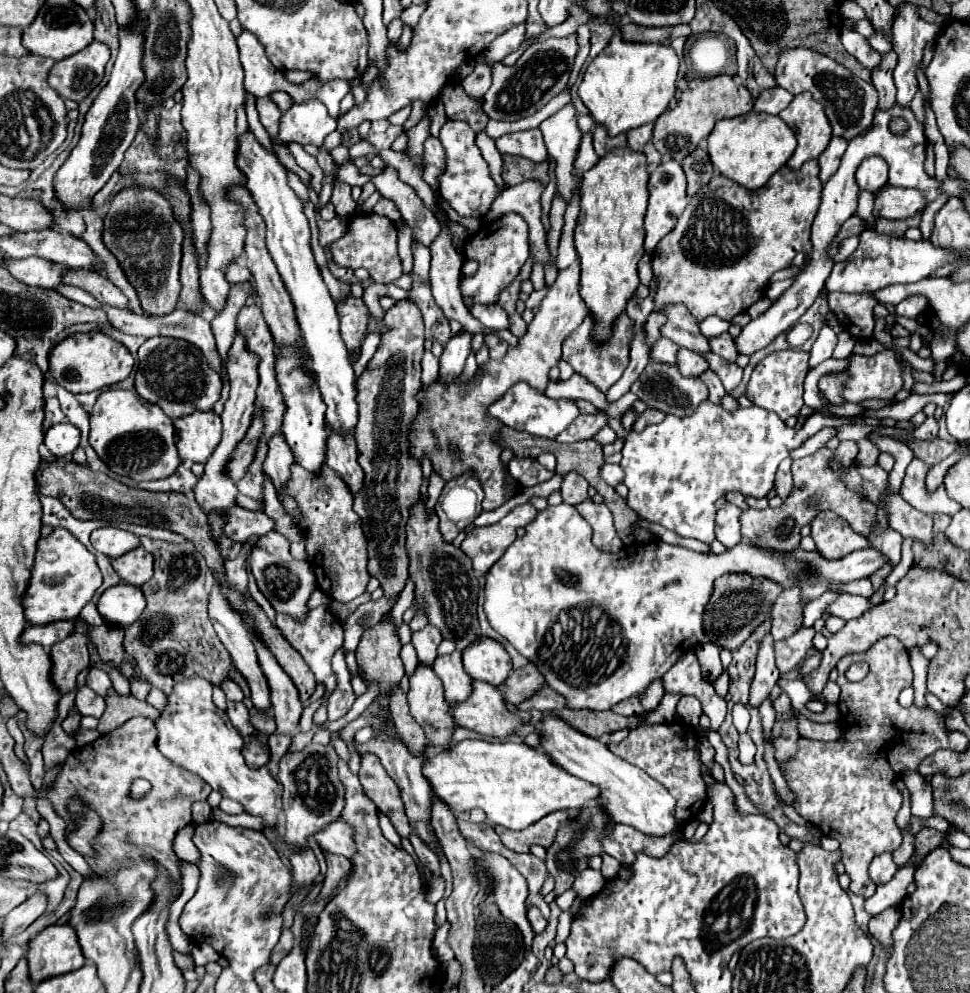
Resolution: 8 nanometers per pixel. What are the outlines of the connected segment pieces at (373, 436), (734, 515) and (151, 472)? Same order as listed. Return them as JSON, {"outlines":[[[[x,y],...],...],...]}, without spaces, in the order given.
{"outlines":[[[[409,299],[397,301],[385,315],[391,333],[381,337],[381,343],[357,379],[359,423],[355,427],[355,441],[359,451],[359,465],[365,471],[365,485],[355,495],[355,513],[363,521],[363,531],[369,543],[369,573],[381,581],[385,595],[399,595],[407,581],[407,553],[405,553],[405,523],[409,507],[419,499],[421,465],[411,461],[407,453],[407,429],[419,413],[415,393],[421,389],[421,357],[423,357],[423,319],[415,303]]],[[[725,501],[725,505],[717,511],[715,535],[725,547],[735,547],[741,541],[739,515],[741,515],[741,509],[729,501]]],[[[103,391],[91,411],[91,447],[113,473],[131,477],[133,481],[153,481],[175,473],[181,461],[173,435],[173,419],[135,391]]]]}

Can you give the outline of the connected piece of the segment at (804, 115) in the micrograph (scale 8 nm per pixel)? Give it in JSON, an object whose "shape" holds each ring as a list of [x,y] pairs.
{"shape":[[[811,93],[797,95],[787,109],[779,113],[779,117],[795,127],[797,149],[787,161],[787,167],[799,169],[805,161],[817,159],[831,139],[831,125],[823,113],[823,107],[811,97]]]}

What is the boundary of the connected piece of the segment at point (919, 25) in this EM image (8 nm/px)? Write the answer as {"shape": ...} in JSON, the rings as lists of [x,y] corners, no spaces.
{"shape":[[[899,3],[897,5],[897,17],[895,17],[895,23],[893,23],[893,43],[895,43],[895,51],[899,55],[899,63],[895,67],[895,73],[893,73],[893,79],[895,79],[895,85],[897,85],[897,103],[901,107],[909,107],[915,93],[917,93],[917,79],[915,79],[915,69],[917,65],[921,63],[921,55],[923,55],[923,47],[933,41],[937,35],[939,35],[939,27],[937,25],[931,25],[927,21],[923,21],[919,17],[919,7],[917,5],[911,5],[911,3]]]}

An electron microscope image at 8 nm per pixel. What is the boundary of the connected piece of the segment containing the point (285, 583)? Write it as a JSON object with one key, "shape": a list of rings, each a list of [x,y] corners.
{"shape":[[[281,533],[259,537],[251,547],[249,565],[259,591],[269,599],[277,613],[287,613],[289,617],[295,617],[295,621],[301,621],[309,613],[309,597],[317,589],[313,569],[307,561],[297,561],[289,555],[289,541]]]}

